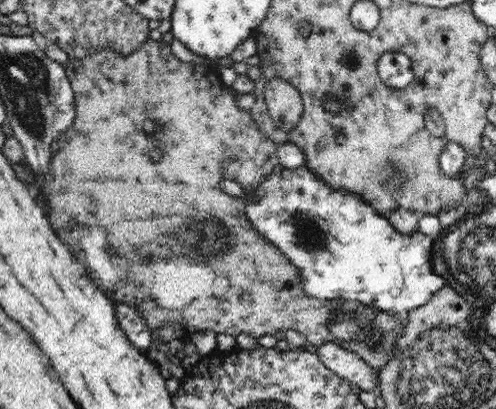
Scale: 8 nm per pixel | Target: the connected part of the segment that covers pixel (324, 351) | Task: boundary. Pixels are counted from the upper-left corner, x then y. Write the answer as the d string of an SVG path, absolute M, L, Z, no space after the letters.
M325 342L317 347L317 356L321 362L335 374L362 391L372 392L377 386L376 371L358 354L345 350L333 342Z

